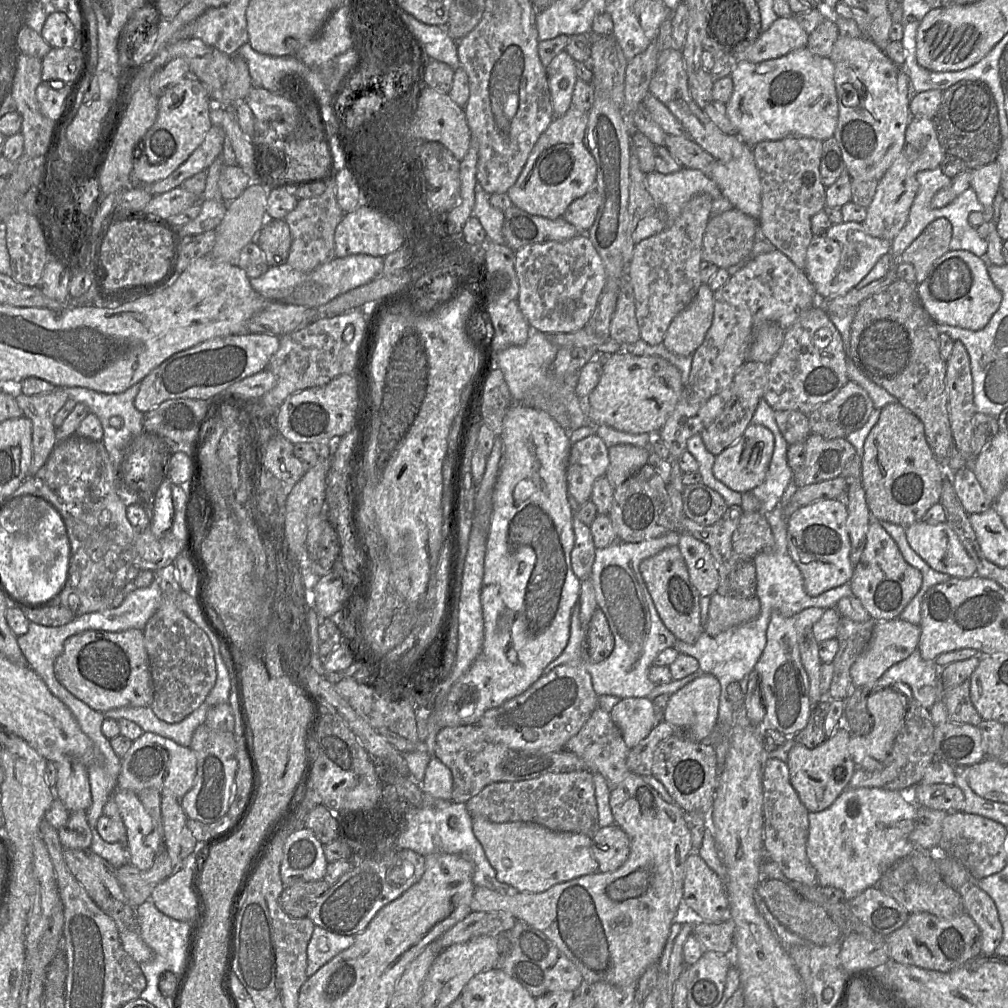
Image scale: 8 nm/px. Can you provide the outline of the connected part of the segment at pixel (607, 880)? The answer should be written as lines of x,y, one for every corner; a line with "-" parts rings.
629,772
610,792
609,805
618,825
628,836
630,853
625,863
612,872
595,872
562,882
539,893
504,895
476,887
470,903
473,912
503,911
546,935
572,961
583,980
606,982
618,987
636,985
651,965
659,961
670,929
683,900
685,861
694,852
691,833
683,811
667,803
640,775

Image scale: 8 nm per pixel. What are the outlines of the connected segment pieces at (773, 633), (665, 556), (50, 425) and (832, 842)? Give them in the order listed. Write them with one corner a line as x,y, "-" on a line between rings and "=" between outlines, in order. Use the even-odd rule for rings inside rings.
806,608
785,617
772,611
766,631
766,645
755,666
759,676
761,697
765,708
765,726
787,737
803,730
809,720
813,705
809,699
809,678
800,659
800,638
806,629
811,629
822,616
824,609
=
677,545
669,546
643,560
640,574
666,628
677,640
692,644
703,632
700,615
700,595
690,581
686,563
=
56,387
48,394
25,395
15,390
14,397
23,415
32,422
33,460
28,477
38,474
57,444
54,418
69,399
64,387
=
858,788
858,789
845,789
834,803
827,809
820,812
809,812
809,833
806,845
806,853
810,864
816,870
818,884
822,886
833,886
843,891
845,902
851,901
853,898
862,893
865,889
877,886
882,875
893,866
898,860
911,854
915,848
909,840
909,835
913,831
918,805
916,805
905,792
885,790
880,788

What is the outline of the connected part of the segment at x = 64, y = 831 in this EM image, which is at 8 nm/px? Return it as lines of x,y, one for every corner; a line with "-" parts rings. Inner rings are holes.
86,811
70,812
68,821
58,830
58,836
63,848
90,850
92,829

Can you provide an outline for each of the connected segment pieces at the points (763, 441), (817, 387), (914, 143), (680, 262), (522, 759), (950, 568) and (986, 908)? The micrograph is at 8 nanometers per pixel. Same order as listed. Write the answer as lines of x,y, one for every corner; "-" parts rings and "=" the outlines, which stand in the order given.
750,424
743,435
731,446
715,457
713,474
730,489
744,493
752,491
762,483
771,461
774,450
774,436
763,425
=
811,306
786,329
781,348
768,364
764,399
774,411
798,410
808,415
832,399
847,382
841,335
823,309
=
912,117
906,129
905,143
901,152
878,181
874,198
866,208
867,215
863,222
866,232
873,237
892,242
908,220
910,208
919,188
917,173
939,167
945,155
938,141
933,119
=
706,193
695,195
685,204
670,228
642,240
634,247
627,275
634,290
640,337
649,345
663,342
673,319
692,302
702,285
702,244
712,202
713,199
=
477,723
442,728
436,736
432,756
440,760
451,771
453,779
451,801
454,803
466,803
485,786
495,782
530,780
548,773
588,770
584,761
565,749
542,754
515,750
503,743
493,742
=
920,520
905,532
910,547
935,571
961,579
976,575
975,562
946,521
928,524
=
976,882
959,890
965,912
974,920
981,932
981,954
994,954
1003,937
1003,927
993,899

